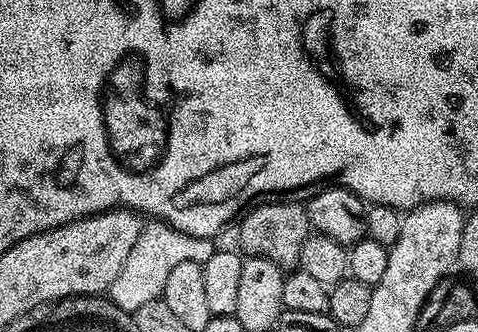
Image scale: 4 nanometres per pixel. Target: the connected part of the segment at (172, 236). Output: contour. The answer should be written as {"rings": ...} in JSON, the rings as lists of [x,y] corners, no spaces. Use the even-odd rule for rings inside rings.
{"rings":[[[146,221],[139,232],[139,240],[135,240],[135,248],[131,248],[127,256],[127,264],[123,264],[119,276],[115,276],[115,284],[109,286],[107,298],[118,308],[130,312],[143,308],[143,304],[151,304],[161,298],[163,287],[167,285],[167,275],[178,264],[203,263],[213,255],[214,249],[210,239],[181,234],[168,222]]]}

